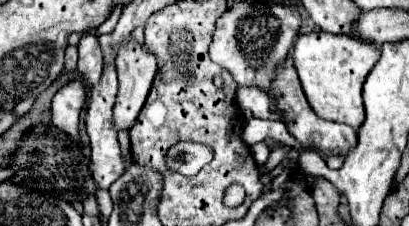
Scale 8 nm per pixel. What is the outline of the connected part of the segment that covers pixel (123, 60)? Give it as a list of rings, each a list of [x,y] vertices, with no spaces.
[[[130,38],[116,56],[118,96],[114,104],[114,128],[130,130],[138,118],[156,74],[156,58]]]

